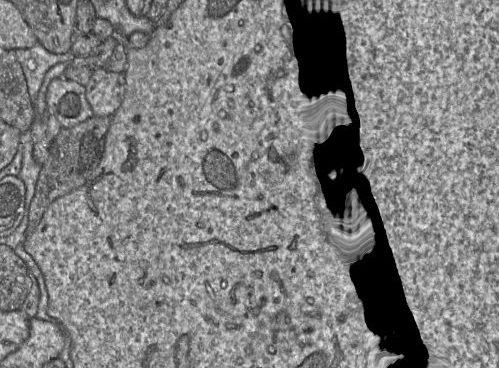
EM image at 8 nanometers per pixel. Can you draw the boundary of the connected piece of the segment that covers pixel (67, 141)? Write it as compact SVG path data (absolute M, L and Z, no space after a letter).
M92 116L71 127L63 128L52 141L49 157L39 174L36 191L30 205L26 236L38 227L49 205L56 199L82 187L99 165L105 151L106 134L111 125L110 116Z

